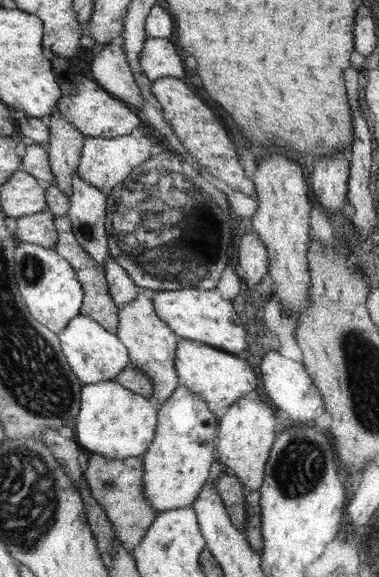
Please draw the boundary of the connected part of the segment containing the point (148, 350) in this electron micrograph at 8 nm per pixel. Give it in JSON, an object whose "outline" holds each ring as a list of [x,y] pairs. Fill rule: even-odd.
{"outline":[[[140,289],[135,299],[119,307],[116,336],[129,350],[131,364],[151,378],[153,400],[161,405],[179,387],[179,376],[175,370],[175,353],[180,337],[173,333],[173,330],[157,315],[155,306],[153,306],[155,293],[157,291]]]}

